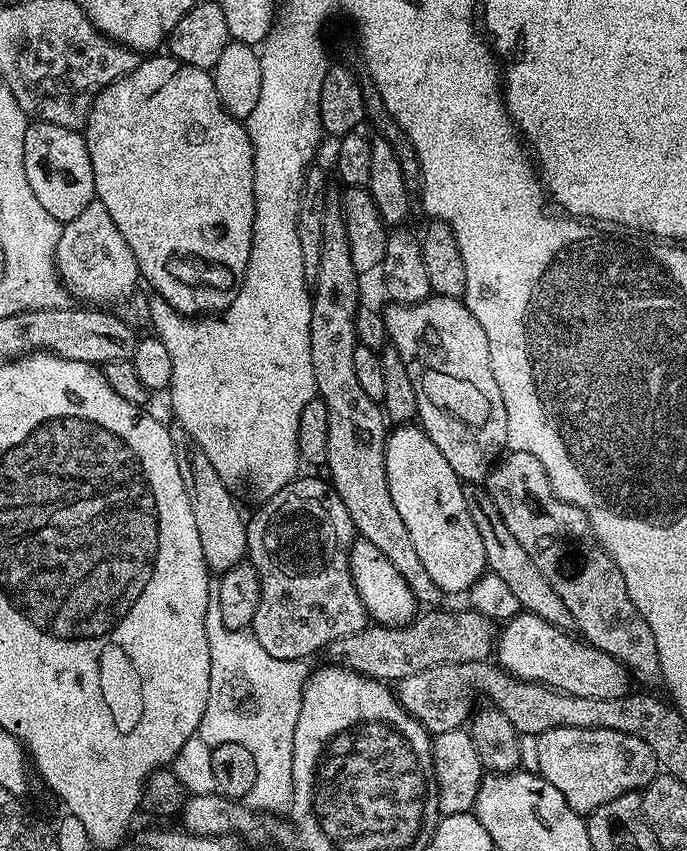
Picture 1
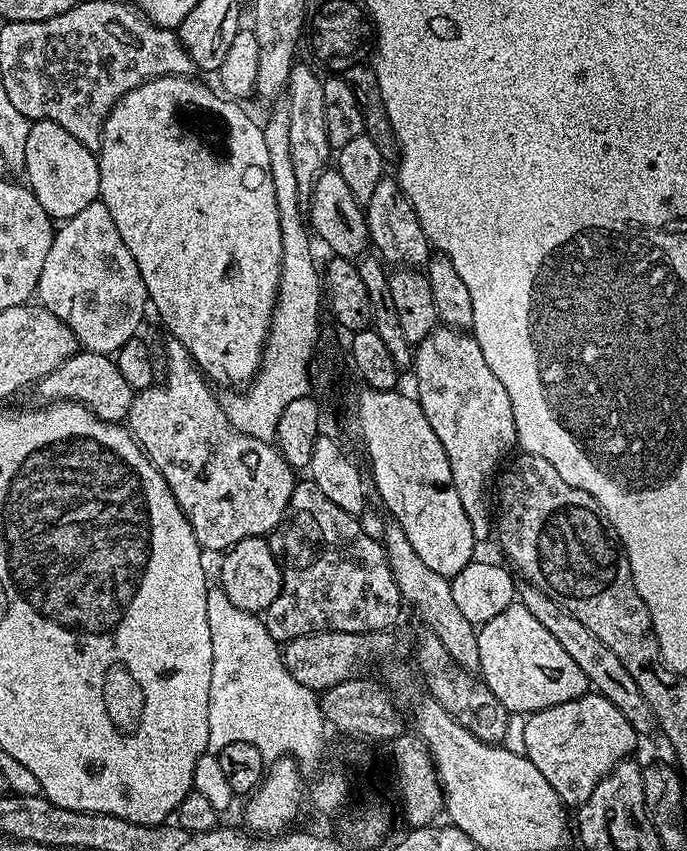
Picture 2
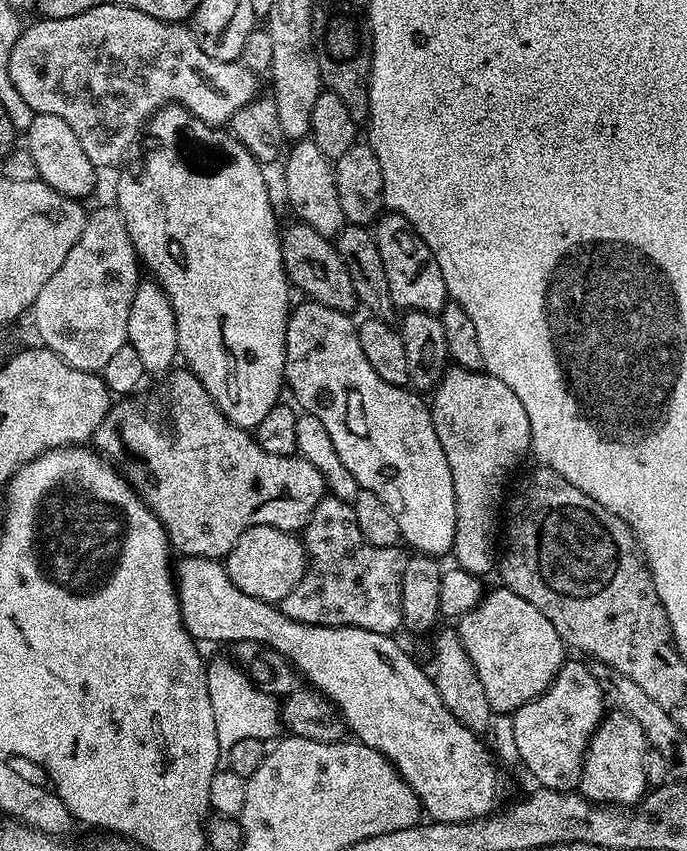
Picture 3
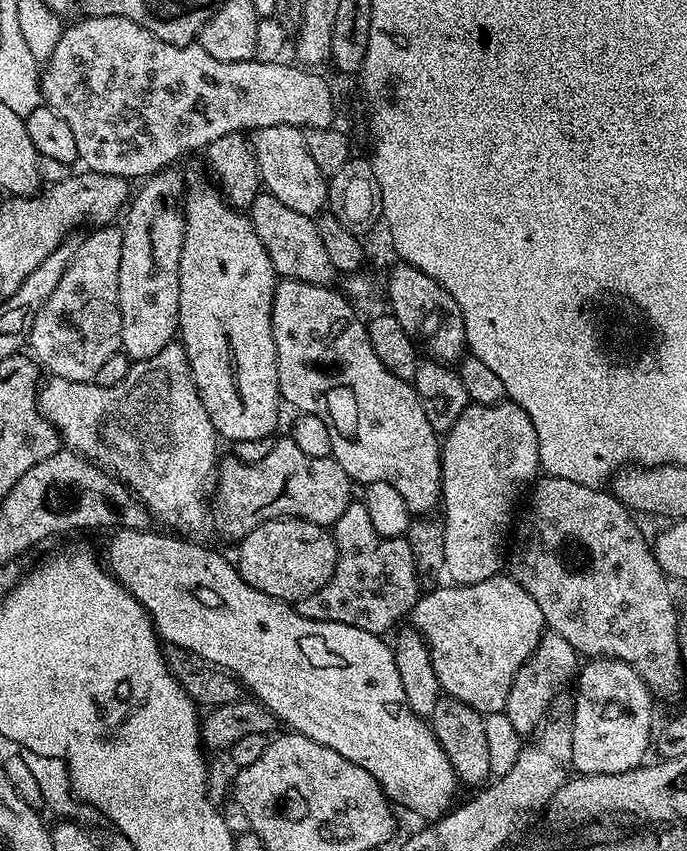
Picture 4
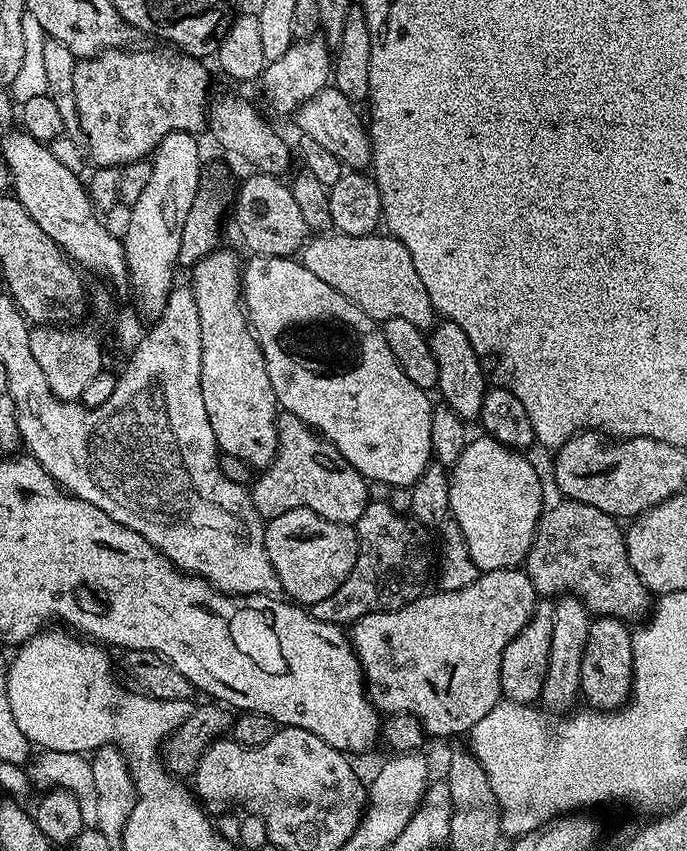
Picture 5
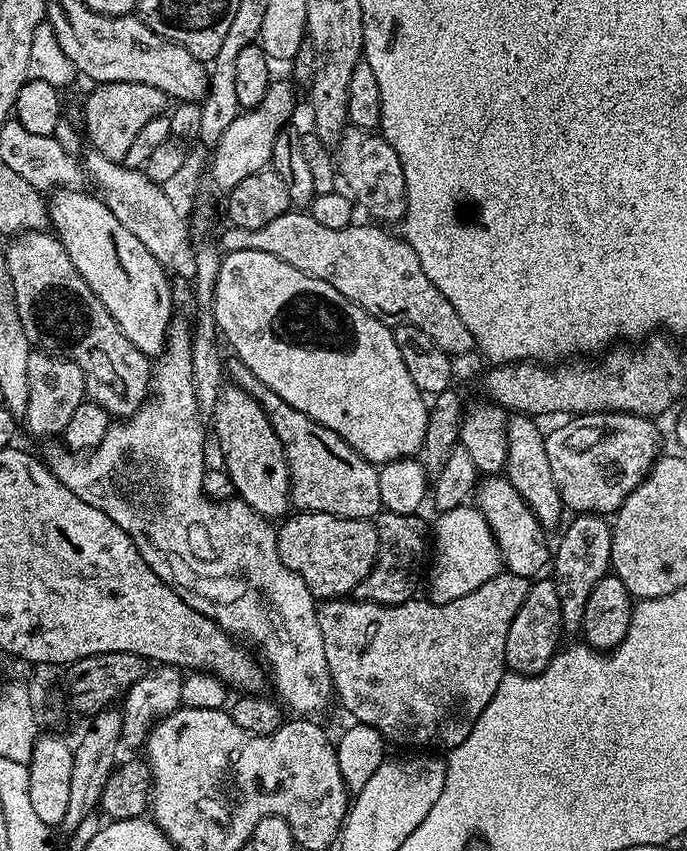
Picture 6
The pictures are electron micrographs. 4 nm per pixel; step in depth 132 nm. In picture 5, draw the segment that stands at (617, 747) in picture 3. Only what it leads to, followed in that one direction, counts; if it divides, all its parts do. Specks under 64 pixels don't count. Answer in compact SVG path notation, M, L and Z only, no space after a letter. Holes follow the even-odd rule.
M596 616L592 620L592 629L586 638L586 650L582 650L582 678L580 690L583 699L588 699L593 709L615 710L624 707L632 694L632 667L634 666L634 650L632 649L633 633L628 632L629 625L617 616Z

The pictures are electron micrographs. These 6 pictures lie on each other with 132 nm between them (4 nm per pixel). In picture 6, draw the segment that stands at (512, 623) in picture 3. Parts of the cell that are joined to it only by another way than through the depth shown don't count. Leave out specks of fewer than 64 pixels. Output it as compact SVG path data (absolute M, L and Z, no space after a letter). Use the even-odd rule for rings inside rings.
M502 570L466 598L445 604L433 604L427 598L413 598L405 604L370 604L355 598L323 601L316 613L338 704L340 700L356 724L378 730L391 743L413 744L416 750L451 750L466 742L474 722L490 706L490 698L506 675L506 634L518 606L526 602L529 583L529 577Z

